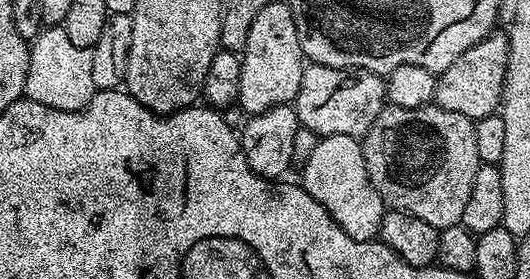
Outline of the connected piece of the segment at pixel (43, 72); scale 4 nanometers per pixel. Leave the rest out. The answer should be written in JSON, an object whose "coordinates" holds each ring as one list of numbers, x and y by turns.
{"coordinates":[[61,25,42,28,41,33,29,45,29,66,24,96,46,107,55,107,59,111,82,109,94,95,91,79,92,49,75,47,67,39,67,31]]}

